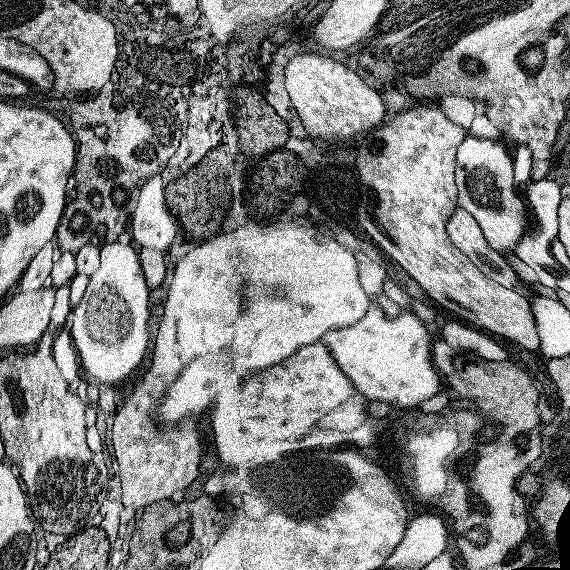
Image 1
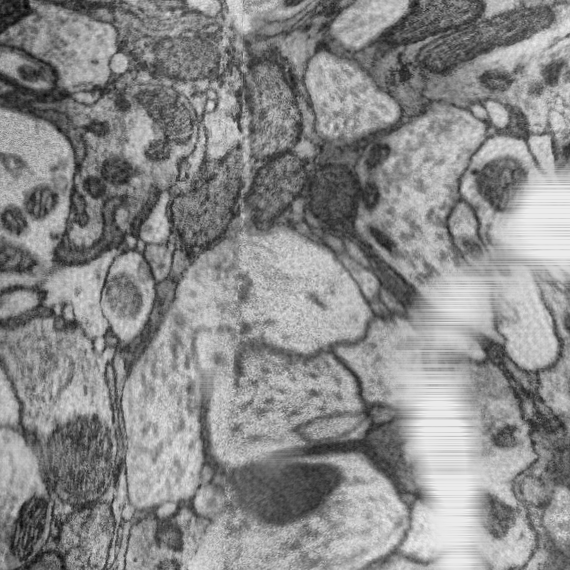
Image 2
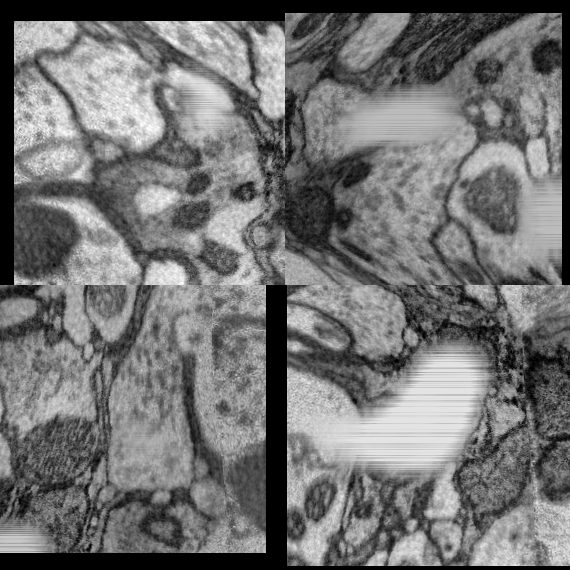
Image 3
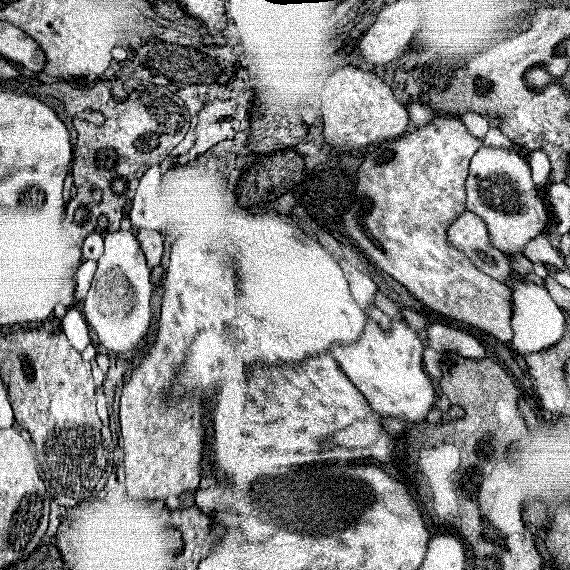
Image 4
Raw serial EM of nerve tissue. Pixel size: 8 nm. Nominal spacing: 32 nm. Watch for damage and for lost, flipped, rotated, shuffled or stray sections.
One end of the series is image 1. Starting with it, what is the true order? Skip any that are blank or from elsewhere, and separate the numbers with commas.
1, 4, 3, 2

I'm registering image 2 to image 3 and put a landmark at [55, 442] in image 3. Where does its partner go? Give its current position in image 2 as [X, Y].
[78, 450]

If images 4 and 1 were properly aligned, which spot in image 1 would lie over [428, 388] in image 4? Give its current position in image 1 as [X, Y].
[433, 378]

